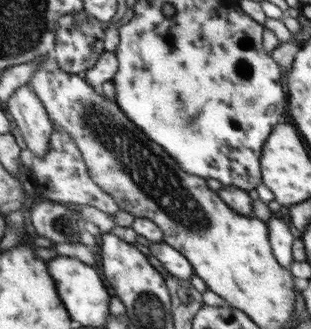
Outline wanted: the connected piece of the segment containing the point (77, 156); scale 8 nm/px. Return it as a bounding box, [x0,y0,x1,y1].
[20,127,120,216]

